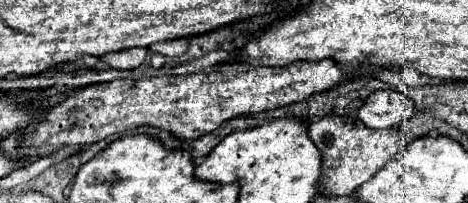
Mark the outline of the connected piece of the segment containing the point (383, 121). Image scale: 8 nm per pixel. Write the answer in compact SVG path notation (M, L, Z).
M385 89L371 93L357 115L371 129L387 129L401 125L413 113L415 105L407 95L393 89Z

